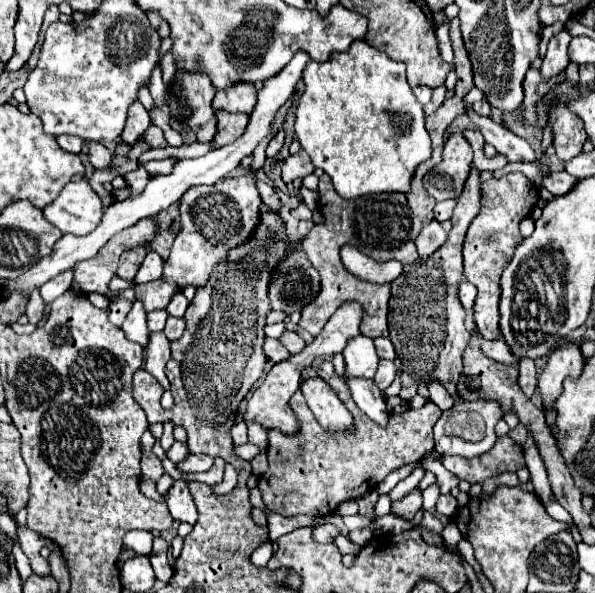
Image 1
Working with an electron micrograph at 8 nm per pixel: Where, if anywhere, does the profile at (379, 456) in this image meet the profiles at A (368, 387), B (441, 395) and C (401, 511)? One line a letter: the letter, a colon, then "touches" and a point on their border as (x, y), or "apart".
A: touches (362, 409)
B: touches (436, 406)
C: apart

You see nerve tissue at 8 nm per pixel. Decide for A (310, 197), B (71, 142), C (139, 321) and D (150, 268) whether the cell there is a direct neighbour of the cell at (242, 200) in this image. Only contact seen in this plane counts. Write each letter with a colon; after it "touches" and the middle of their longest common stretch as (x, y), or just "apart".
A: apart
B: apart
C: touches (142, 304)
D: touches (156, 279)

